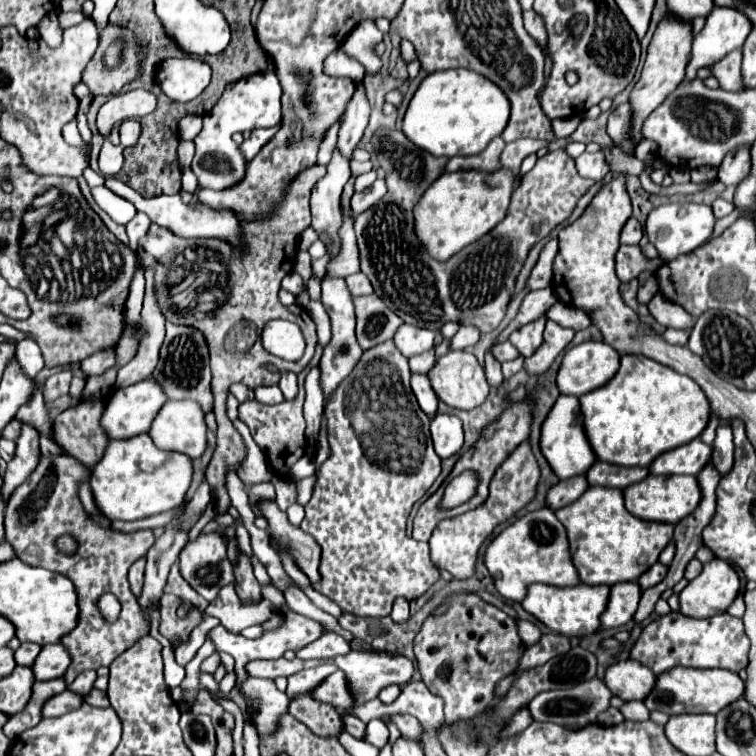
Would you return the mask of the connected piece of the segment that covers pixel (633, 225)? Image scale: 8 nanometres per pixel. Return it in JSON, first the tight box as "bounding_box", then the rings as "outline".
{"bounding_box":[622,217,642,245],"outline":[[[630,217],[622,229],[622,243],[624,245],[638,245],[640,239],[642,239],[642,225],[638,223],[638,219]]]}

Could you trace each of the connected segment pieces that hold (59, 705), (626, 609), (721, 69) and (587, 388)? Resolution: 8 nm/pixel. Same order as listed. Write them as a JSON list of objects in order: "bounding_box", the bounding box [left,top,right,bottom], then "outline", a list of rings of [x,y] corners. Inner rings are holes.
[{"bounding_box":[44,689,82,717],"outline":[[[66,689],[64,693],[58,693],[56,697],[48,699],[44,705],[44,717],[60,717],[68,711],[74,711],[78,707],[82,707],[82,695]]]},{"bounding_box":[600,581,642,629],"outline":[[[632,581],[628,585],[612,585],[608,609],[602,615],[602,627],[600,629],[620,627],[620,625],[628,623],[638,609],[640,597],[642,597],[642,589],[636,581]]]},{"bounding_box":[712,49,744,91],"outline":[[[736,49],[728,57],[724,57],[724,61],[718,61],[712,67],[712,73],[720,81],[720,87],[724,91],[742,91],[744,89],[742,73],[740,73],[740,61],[742,61],[742,51]]]},{"bounding_box":[558,341,620,397],"outline":[[[586,341],[572,347],[558,371],[560,393],[582,397],[606,385],[620,369],[620,353],[604,341]]]}]

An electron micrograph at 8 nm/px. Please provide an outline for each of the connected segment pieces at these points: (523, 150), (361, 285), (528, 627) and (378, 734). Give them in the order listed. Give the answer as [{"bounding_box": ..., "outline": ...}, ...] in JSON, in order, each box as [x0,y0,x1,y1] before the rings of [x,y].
[{"bounding_box":[500,139,548,169],"outline":[[[518,139],[512,143],[506,143],[504,151],[500,153],[500,163],[508,169],[518,169],[522,159],[530,153],[536,153],[540,147],[548,147],[546,141],[532,141],[532,139]]]},{"bounding_box":[346,273,372,297],"outline":[[[356,273],[356,275],[346,277],[346,285],[348,285],[348,289],[350,289],[350,293],[352,293],[354,297],[370,295],[370,293],[372,293],[372,285],[370,285],[368,277],[364,277],[364,273]]]},{"bounding_box":[518,619,542,645],"outline":[[[518,619],[518,631],[520,631],[522,643],[526,643],[526,645],[534,645],[534,641],[540,639],[540,635],[542,635],[538,625],[534,625],[530,621],[524,621],[524,619]]]},{"bounding_box":[362,719,388,749],"outline":[[[372,719],[366,725],[366,733],[364,733],[362,741],[370,743],[370,745],[374,745],[378,749],[382,749],[386,745],[386,741],[388,741],[388,727],[386,727],[386,723],[382,719]]]}]

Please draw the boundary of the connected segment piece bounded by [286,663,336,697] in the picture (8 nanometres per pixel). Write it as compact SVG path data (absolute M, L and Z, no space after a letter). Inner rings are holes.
M324 663L320 667L314 669L304 669L300 673L294 673L292 677L288 677L288 689L286 695L294 697L294 695L308 695L310 689L314 689L316 685L320 685L320 681L324 681L324 677L328 677L330 673L334 673L336 667L332 663Z

